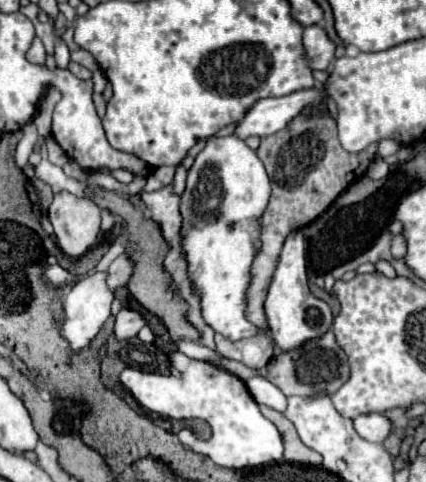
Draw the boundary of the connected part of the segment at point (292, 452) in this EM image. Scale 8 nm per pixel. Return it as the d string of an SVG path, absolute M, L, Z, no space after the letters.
M259 404L261 412L265 418L269 418L277 430L281 432L281 438L283 438L283 446L285 446L285 460L289 462L301 462L301 464L313 464L313 466L319 466L321 464L321 454L317 454L315 450L309 450L299 438L297 438L297 430L293 430L293 424L277 410L265 406L265 404Z

